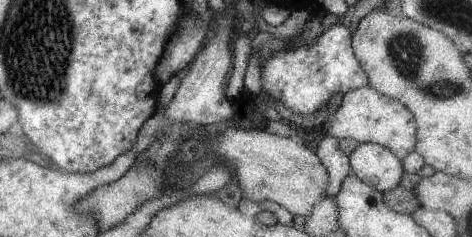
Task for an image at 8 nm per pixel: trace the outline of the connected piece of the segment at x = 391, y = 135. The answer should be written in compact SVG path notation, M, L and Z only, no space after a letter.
M369 85L359 89L354 89L353 91L348 91L343 95L339 109L337 109L331 117L328 116L329 115L326 116L326 119L322 124L324 129L323 132L327 136L338 137L340 140L343 138L354 139L360 144L364 144L365 142L379 144L390 149L393 153L397 153L399 149L408 151L408 153L416 151L415 116L400 101L394 100L392 97L378 92Z

